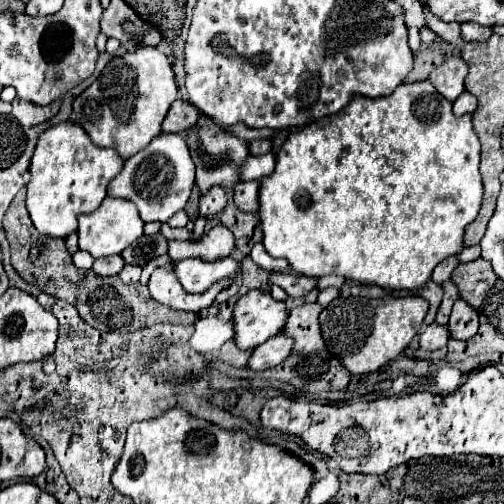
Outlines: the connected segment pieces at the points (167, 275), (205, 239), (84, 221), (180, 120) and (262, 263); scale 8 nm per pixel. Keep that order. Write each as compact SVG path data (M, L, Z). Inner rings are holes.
M159 268L149 278L149 292L151 298L155 298L159 304L165 304L173 310L185 310L185 312L201 312L213 304L213 298L227 286L227 282L215 284L213 288L205 290L203 294L189 294L183 290L179 280L175 278L171 268Z
M223 224L213 226L197 242L171 242L169 254L187 254L189 258L201 258L205 262L217 262L229 258L235 250L235 238Z
M105 198L99 210L93 214L79 218L79 248L89 252L93 258L107 258L113 254L121 254L127 246L131 246L143 234L143 220L135 210L133 202L121 198Z
M175 100L165 116L165 122L163 122L163 132L175 132L175 134L181 134L185 132L187 128L195 126L199 122L201 114L195 110L195 106L191 106L189 102L185 100Z
M257 242L257 244L253 246L251 258L253 258L253 262L255 262L259 268L269 270L269 272L285 272L285 270L289 268L289 262L287 262L287 260L275 260L275 258L271 258L261 242Z

